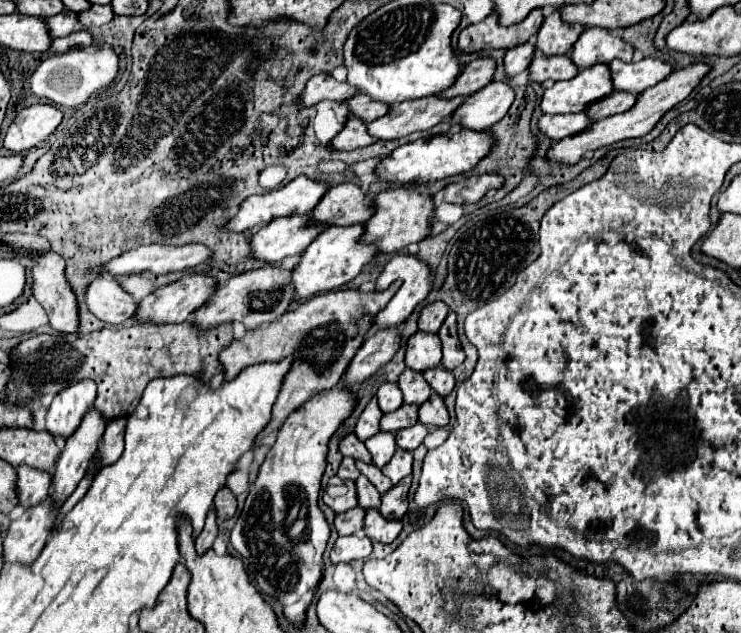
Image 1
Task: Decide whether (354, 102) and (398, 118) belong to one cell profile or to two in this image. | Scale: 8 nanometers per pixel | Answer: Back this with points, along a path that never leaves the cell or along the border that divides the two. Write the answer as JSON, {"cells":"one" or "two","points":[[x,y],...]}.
{"cells":"two","points":[[368,124],[372,123],[373,121],[379,120],[381,117],[387,116],[387,113],[390,113],[391,106]]}

